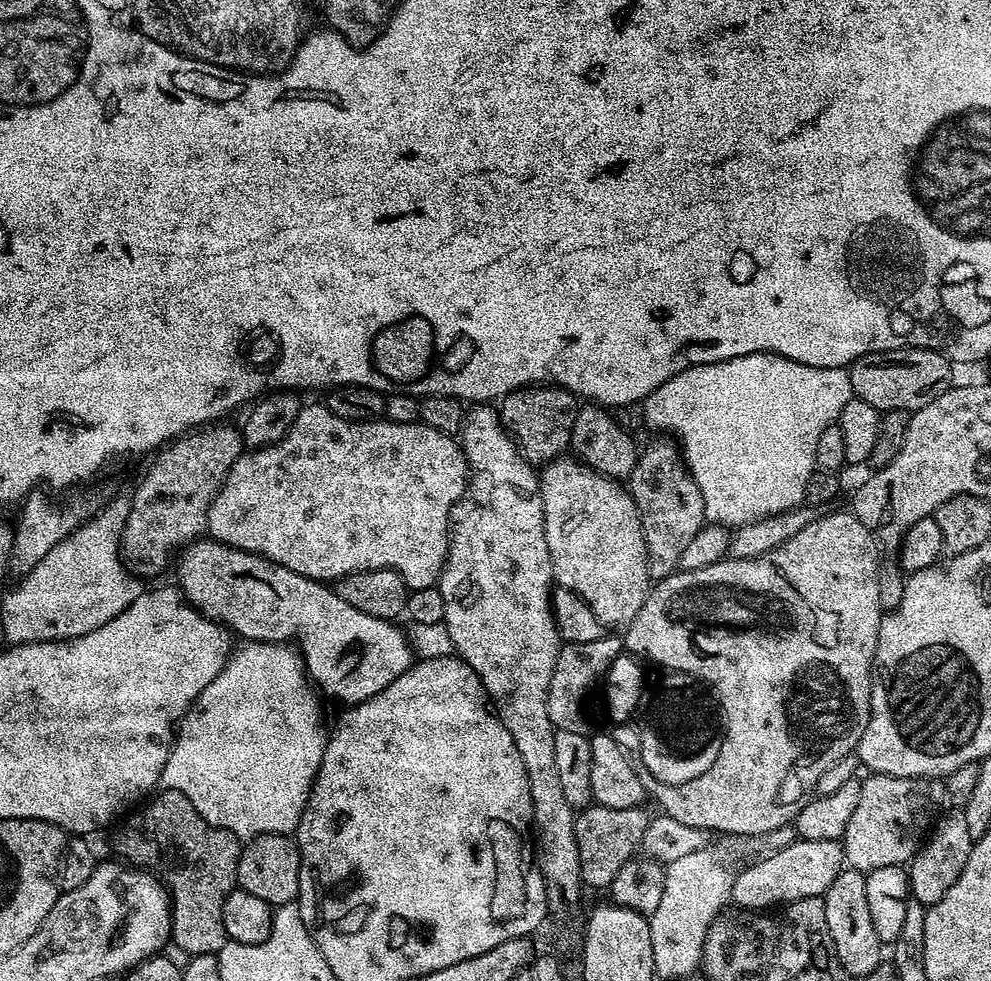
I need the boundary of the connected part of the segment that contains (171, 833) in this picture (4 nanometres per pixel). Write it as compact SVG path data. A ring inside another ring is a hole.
M173 788L157 791L144 806L141 812L134 813L125 822L124 828L117 830L116 837L112 840L112 848L120 855L117 857L121 861L127 862L131 867L151 872L164 885L168 902L172 905L171 943L176 943L184 951L185 957L198 954L216 956L228 940L222 926L222 906L226 906L226 898L237 887L236 871L241 841L232 832L210 826L210 822L206 822L206 818L202 818L202 814L194 810L194 802L190 802L186 794Z

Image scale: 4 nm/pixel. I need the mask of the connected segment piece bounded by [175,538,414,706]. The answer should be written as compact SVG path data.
M201 538L199 540L193 540L187 548L183 549L183 551L179 553L175 564L176 576L180 579L180 584L178 583L179 591L193 608L197 608L200 613L208 617L209 620L219 622L225 629L231 630L233 633L236 631L237 634L241 636L239 639L244 642L282 644L296 640L297 645L295 644L295 647L302 653L304 666L311 683L315 685L325 697L327 697L326 695L333 696L334 699L341 700L344 706L363 704L374 694L378 694L382 690L390 688L392 683L396 681L407 668L411 668L414 663L414 653L409 637L405 635L405 633L403 636L403 634L396 629L397 625L393 623L393 621L379 620L370 614L362 614L362 610L354 610L354 606L350 606L350 602L342 602L342 598L339 594L329 587L327 583L318 580L307 580L302 574L294 574L294 570L286 570L286 566L271 564L264 556L255 556L252 552L243 552L241 548L232 548L228 544L221 544L220 541L211 538Z

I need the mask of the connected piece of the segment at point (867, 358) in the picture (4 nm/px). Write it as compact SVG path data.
M895 348L889 352L871 352L853 360L848 377L853 397L870 402L879 412L893 412L896 408L915 410L938 398L953 383L954 365L932 348Z

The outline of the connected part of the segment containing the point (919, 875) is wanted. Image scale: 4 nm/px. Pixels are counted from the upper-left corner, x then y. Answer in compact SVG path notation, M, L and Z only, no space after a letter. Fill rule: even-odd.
M956 806L949 807L947 810L949 812L944 817L941 815L935 821L934 827L927 833L926 839L906 868L911 899L925 906L940 901L946 890L950 890L950 886L954 886L954 882L962 878L962 870L966 870L966 862L970 862L974 841L970 838L970 826L966 826L966 814Z

